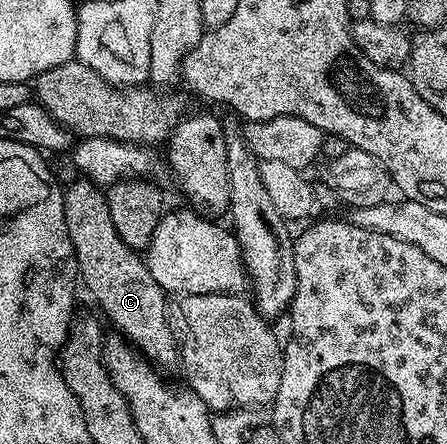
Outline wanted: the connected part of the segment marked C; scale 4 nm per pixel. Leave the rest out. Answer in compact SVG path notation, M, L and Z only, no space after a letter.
M87 177L77 180L64 191L64 220L83 290L85 287L96 298L104 310L103 318L108 318L149 363L160 369L174 366L178 363L178 348L168 324L169 300L165 291L150 277L147 262L118 237L110 219L107 194Z

